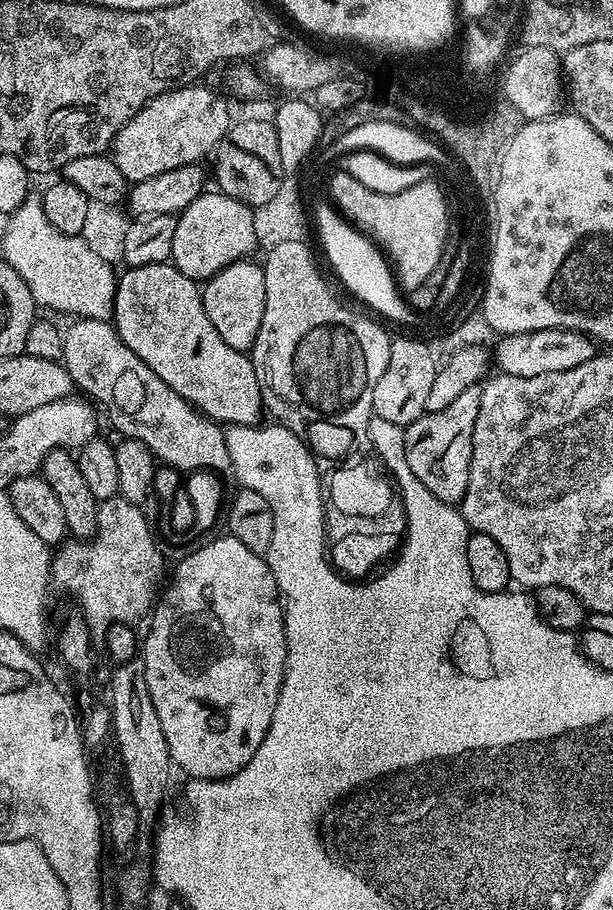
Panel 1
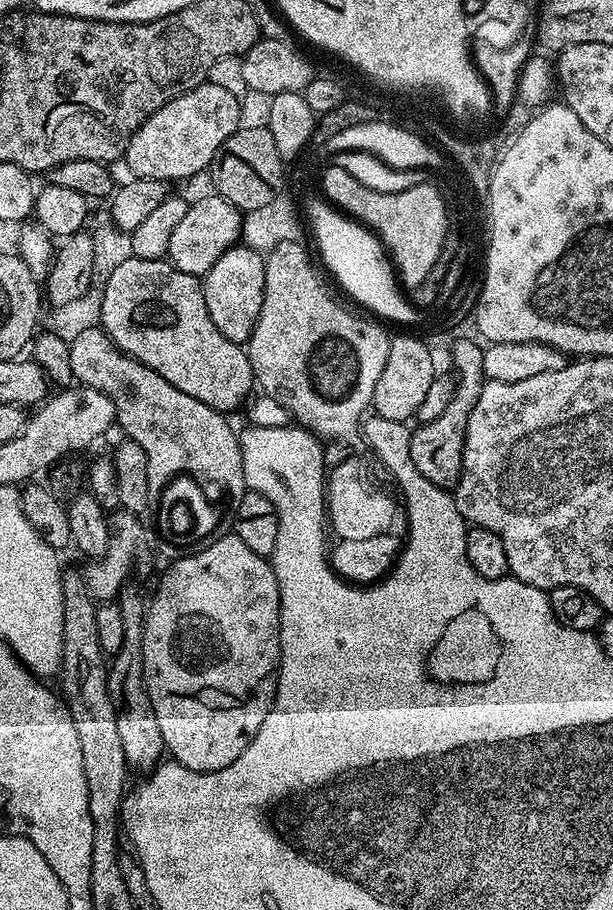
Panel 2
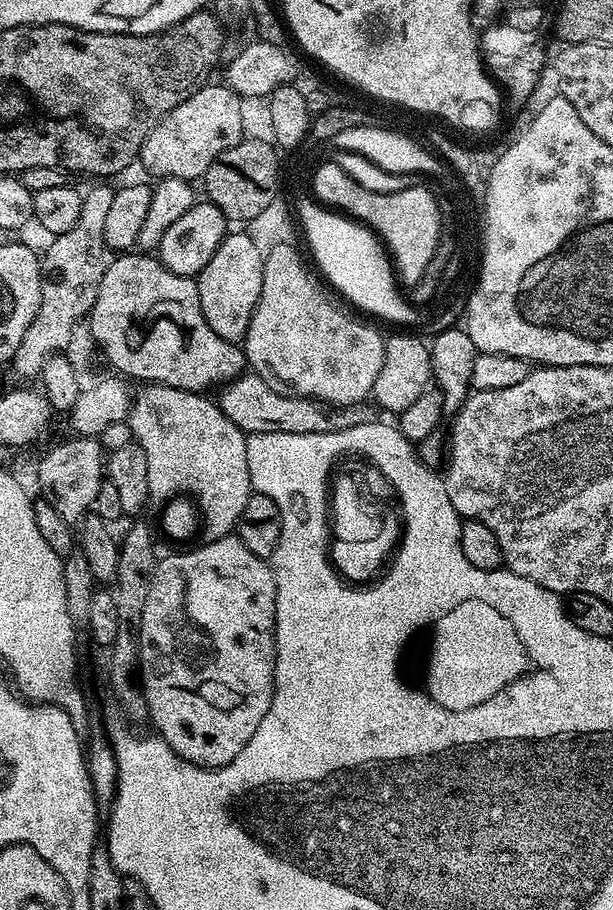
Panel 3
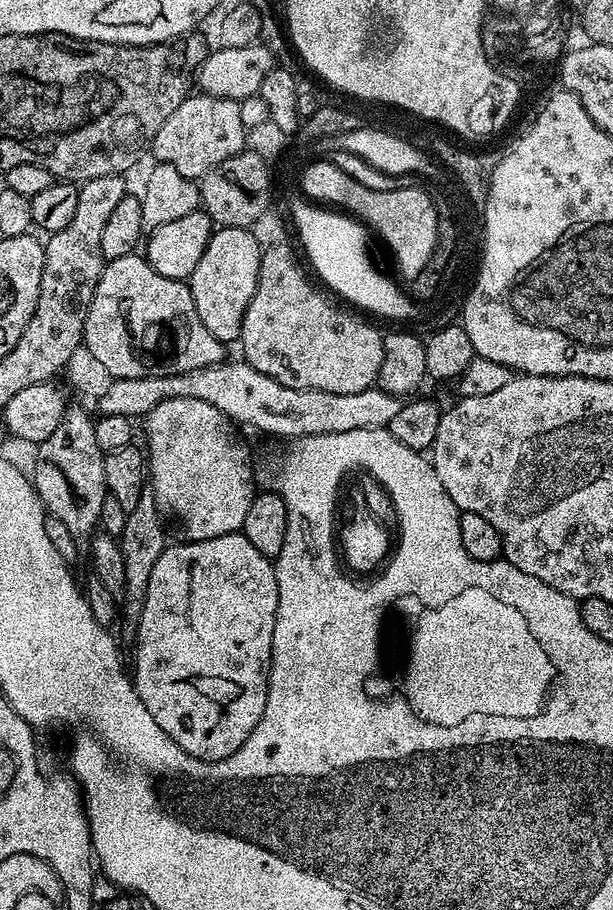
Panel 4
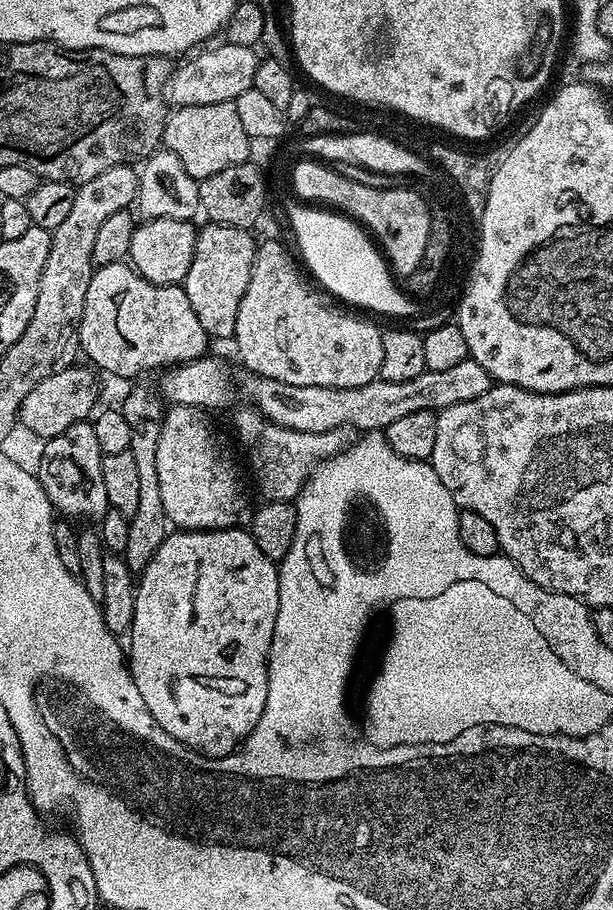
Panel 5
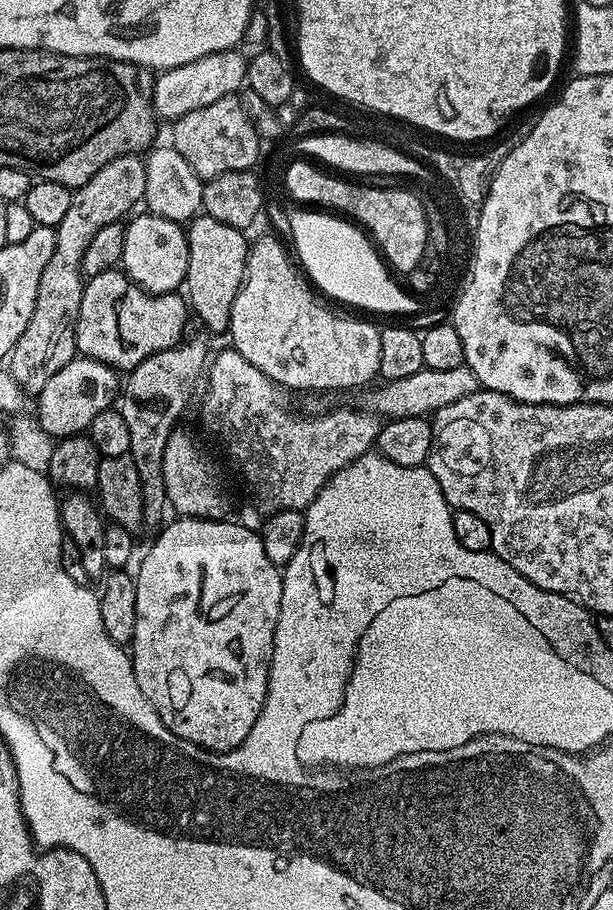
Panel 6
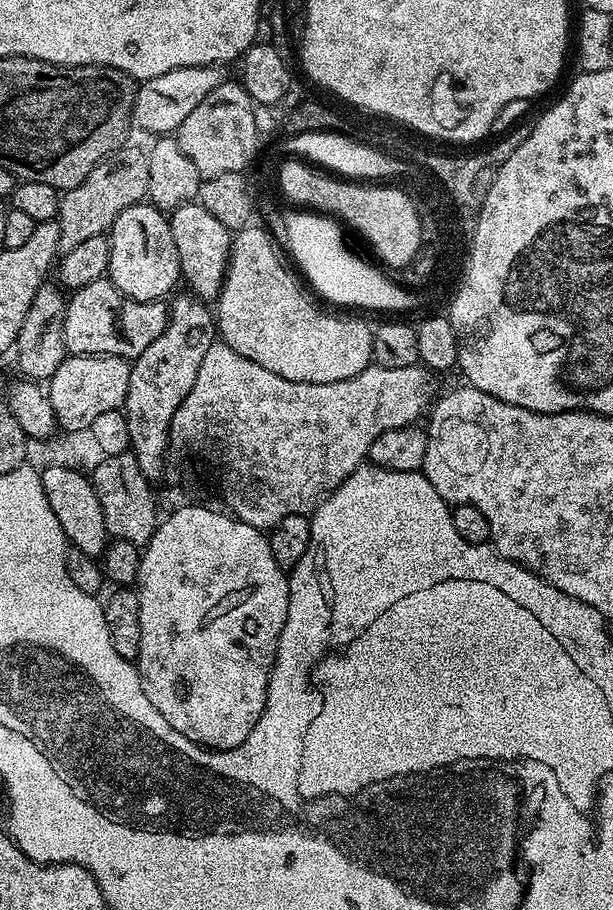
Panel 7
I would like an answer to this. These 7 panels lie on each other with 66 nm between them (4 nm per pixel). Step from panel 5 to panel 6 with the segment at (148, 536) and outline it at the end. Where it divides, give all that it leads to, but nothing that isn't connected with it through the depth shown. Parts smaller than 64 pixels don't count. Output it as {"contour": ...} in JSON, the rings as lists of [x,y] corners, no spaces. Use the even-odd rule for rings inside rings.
{"contour":[[[203,331],[185,335],[180,343],[146,357],[134,366],[122,380],[118,392],[118,409],[127,429],[130,430],[130,446],[127,455],[138,466],[138,479],[142,481],[145,529],[156,530],[165,523],[166,484],[162,478],[162,454],[166,454],[166,442],[177,429],[180,415],[188,404],[188,391],[192,383],[205,371],[210,360],[209,337]]]}

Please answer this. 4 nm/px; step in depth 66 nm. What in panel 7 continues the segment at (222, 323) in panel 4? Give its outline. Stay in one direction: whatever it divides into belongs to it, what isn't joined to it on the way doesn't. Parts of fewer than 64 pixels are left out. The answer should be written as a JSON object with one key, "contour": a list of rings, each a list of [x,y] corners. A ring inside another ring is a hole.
{"contour":[[[198,202],[183,204],[171,209],[168,216],[170,234],[174,234],[174,246],[178,246],[180,274],[183,283],[189,284],[193,295],[205,302],[215,302],[220,298],[220,291],[228,273],[228,260],[232,256],[233,233],[210,210]]]}

